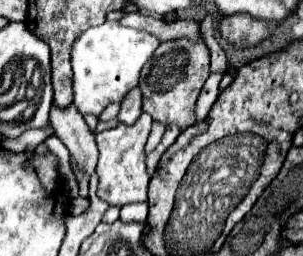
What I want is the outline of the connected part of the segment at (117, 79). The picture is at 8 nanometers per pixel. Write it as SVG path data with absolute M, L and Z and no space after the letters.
M106 20L100 26L86 30L73 44L71 65L73 70L74 104L82 114L98 116L108 104L122 102L128 90L138 86L142 66L152 58L160 40L148 32L124 28L117 21Z

